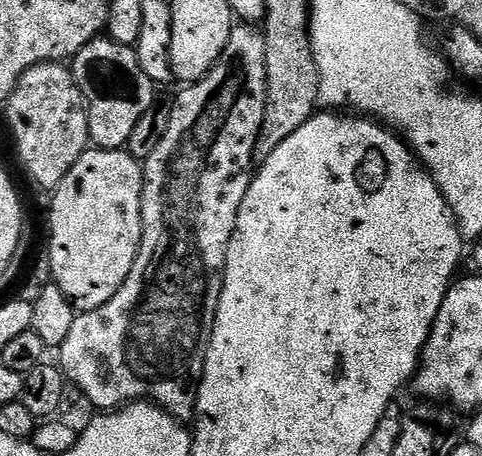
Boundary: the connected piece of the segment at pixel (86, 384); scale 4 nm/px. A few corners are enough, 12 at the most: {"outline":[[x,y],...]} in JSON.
{"outline":[[235,25],[144,162],[138,306],[60,347],[95,411],[195,417],[268,52]]}

